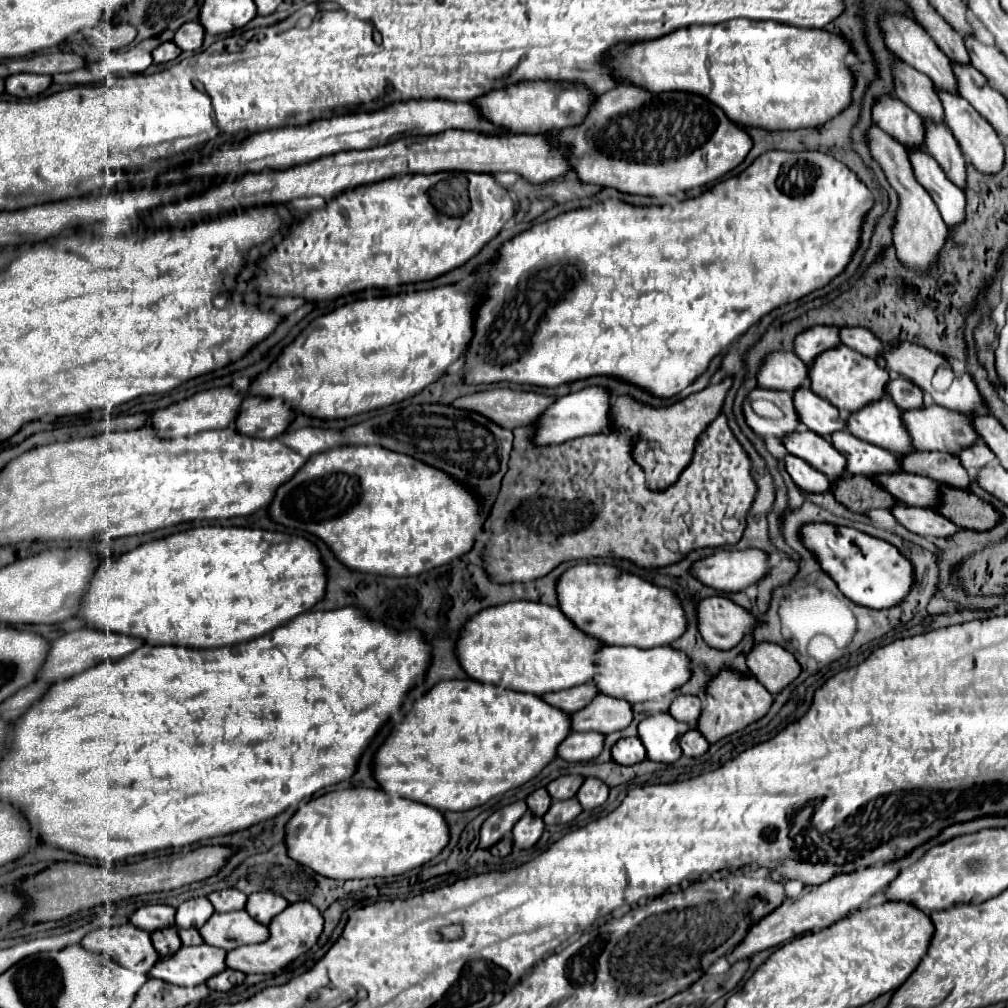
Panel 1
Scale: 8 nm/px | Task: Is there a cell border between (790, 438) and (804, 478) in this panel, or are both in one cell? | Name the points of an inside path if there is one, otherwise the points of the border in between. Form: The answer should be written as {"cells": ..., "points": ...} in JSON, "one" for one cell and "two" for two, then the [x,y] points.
{"cells":"two","points":[[788,452],[791,455],[795,455],[795,457],[803,459],[803,461],[809,463],[817,471],[821,471],[830,481]]}

